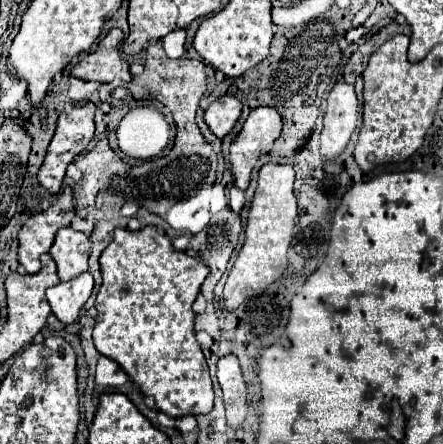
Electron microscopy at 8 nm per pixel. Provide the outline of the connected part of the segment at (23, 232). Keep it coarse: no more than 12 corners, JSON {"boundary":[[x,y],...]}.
{"boundary":[[72,189],[30,217],[18,233],[18,261],[40,271],[56,231],[74,217]]}

